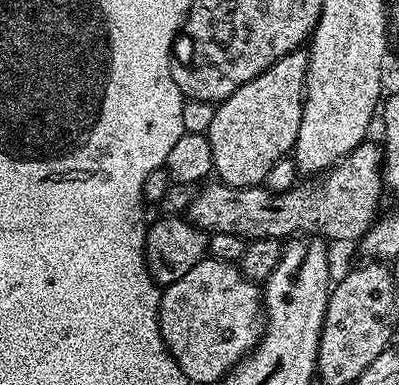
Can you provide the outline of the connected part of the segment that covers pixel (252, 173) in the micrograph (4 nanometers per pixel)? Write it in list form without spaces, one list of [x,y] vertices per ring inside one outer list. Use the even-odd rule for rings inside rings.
[[[302,49],[281,56],[261,76],[241,84],[214,107],[215,115],[206,135],[211,145],[214,177],[226,186],[258,186],[266,183],[269,168],[294,151],[297,128],[301,128],[303,81],[307,56]]]

